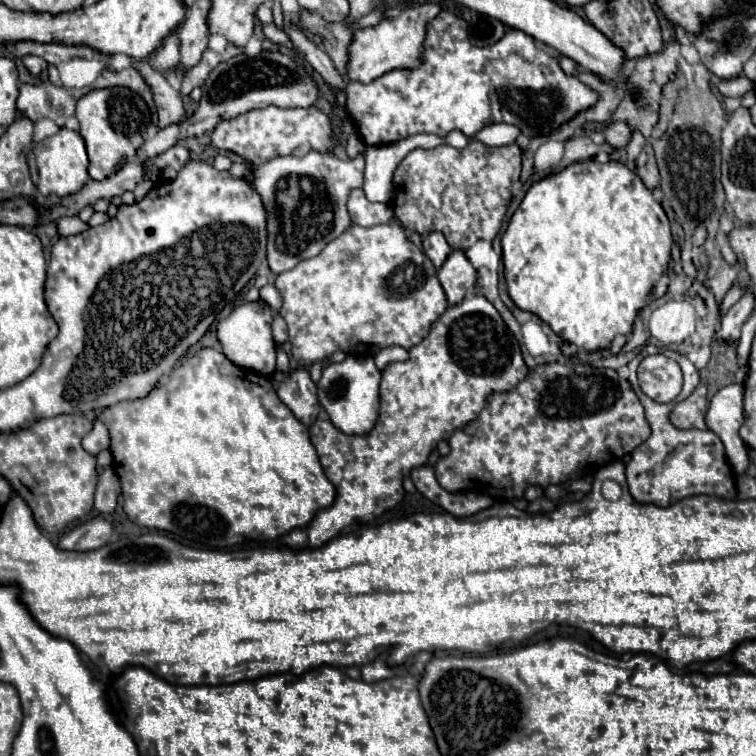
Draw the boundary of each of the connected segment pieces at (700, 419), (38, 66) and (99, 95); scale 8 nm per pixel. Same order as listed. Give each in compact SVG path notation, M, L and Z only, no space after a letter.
M700 384L684 402L678 402L670 414L672 424L678 430L686 430L686 428L700 428L706 430L704 424L704 414L706 414L706 406L708 406L708 398L706 398L706 386Z
M24 56L24 66L30 70L30 74L42 76L48 64L42 58L38 58L38 56Z
M130 88L92 90L78 100L76 118L80 120L80 136L86 142L86 150L90 158L90 166L88 166L90 178L104 180L112 176L122 160L126 160L130 154L136 154L138 144L144 142L140 134L142 112L148 112L144 100Z

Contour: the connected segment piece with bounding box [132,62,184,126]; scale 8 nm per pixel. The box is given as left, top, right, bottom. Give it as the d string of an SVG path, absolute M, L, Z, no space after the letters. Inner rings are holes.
M134 62L132 64L142 78L146 80L146 84L152 90L152 98L158 110L158 126L168 126L178 122L184 116L184 108L182 108L182 96L180 92L176 92L168 80L164 78L162 72L158 72L156 68L152 68L146 62Z

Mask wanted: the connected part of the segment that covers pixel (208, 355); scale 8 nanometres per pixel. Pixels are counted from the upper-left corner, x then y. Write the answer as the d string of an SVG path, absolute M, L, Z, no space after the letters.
M202 348L192 358L180 362L172 370L172 374L168 378L162 378L158 386L144 400L118 402L114 406L98 410L98 420L102 420L110 430L110 450L114 454L114 468L116 474L120 476L120 484L124 476L124 512L128 514L128 518L146 528L166 530L172 534L180 534L182 538L190 538L192 544L198 548L222 550L222 548L236 546L238 536L244 540L266 542L266 538L278 538L282 536L282 532L288 534L290 530L296 528L308 528L312 516L316 516L320 508L330 508L332 500L336 500L336 488L320 468L316 450L310 444L308 428L296 420L296 416L290 412L290 408L284 402L280 402L268 378L232 364L222 352L216 352L214 348Z

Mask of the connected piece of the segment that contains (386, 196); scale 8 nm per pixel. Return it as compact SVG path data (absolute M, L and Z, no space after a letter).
M416 134L388 146L368 146L366 148L366 172L364 172L364 192L370 202L392 200L392 172L398 162L414 148L436 148L444 138L434 134Z

